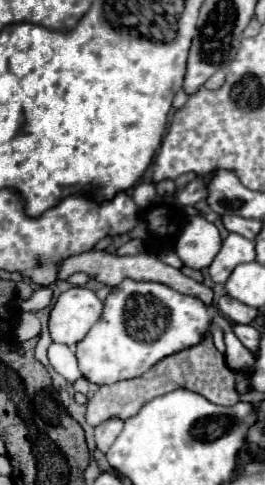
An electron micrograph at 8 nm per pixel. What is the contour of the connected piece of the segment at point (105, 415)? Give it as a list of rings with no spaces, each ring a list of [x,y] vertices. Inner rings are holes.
[[[207,333],[201,343],[185,351],[179,351],[177,355],[169,355],[161,359],[161,363],[155,363],[145,375],[137,379],[127,379],[113,385],[101,385],[97,393],[87,401],[87,423],[97,427],[99,423],[111,417],[125,421],[127,417],[135,415],[147,401],[165,395],[177,387],[185,387],[195,393],[201,393],[203,397],[207,397],[217,405],[235,405],[241,399],[241,395],[237,393],[237,381],[239,381],[239,373],[227,367],[223,353],[215,349],[211,333]]]

